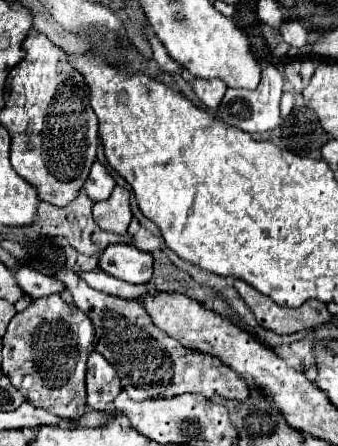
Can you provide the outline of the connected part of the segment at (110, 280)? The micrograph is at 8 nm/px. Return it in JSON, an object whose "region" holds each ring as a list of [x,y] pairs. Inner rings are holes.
{"region":[[[92,270],[92,272],[78,272],[78,276],[92,288],[104,292],[104,294],[112,294],[112,296],[120,296],[126,300],[136,300],[142,294],[152,292],[146,284],[126,284],[102,270]]]}

